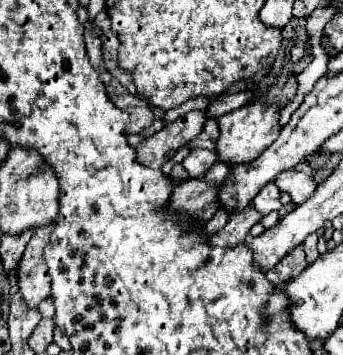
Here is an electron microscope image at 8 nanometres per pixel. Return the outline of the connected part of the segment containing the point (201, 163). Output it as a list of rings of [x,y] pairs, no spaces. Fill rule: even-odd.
[[[193,149],[189,157],[185,157],[183,167],[187,169],[189,177],[205,177],[205,173],[217,163],[217,155],[207,149]]]

